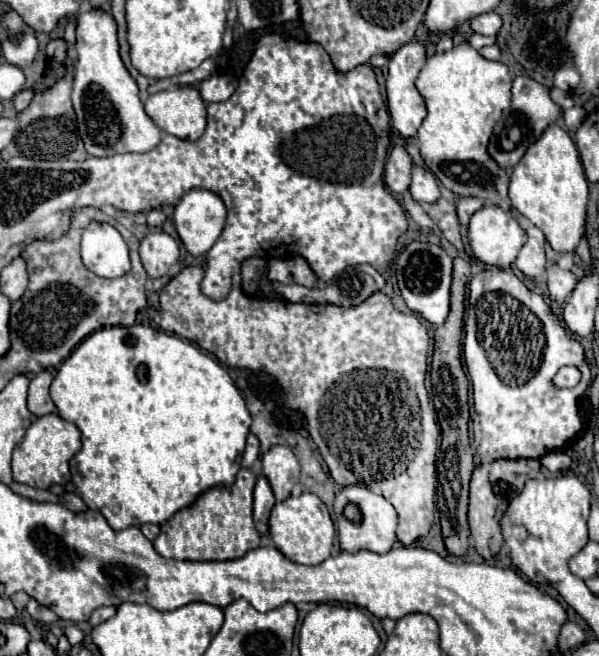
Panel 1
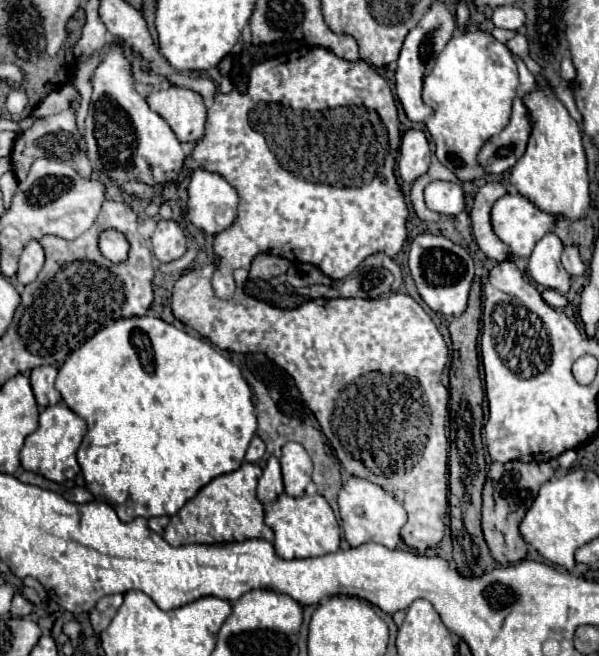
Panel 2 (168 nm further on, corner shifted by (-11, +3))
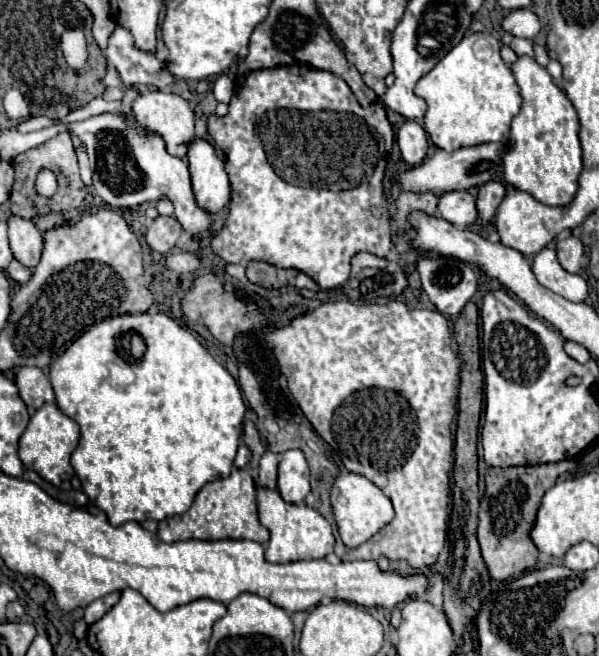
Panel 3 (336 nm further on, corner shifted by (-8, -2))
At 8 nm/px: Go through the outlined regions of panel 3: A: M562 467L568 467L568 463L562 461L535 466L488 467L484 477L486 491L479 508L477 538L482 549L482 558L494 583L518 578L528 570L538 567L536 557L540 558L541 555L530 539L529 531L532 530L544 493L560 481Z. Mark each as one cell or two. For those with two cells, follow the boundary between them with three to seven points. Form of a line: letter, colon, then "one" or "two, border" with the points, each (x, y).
A: one

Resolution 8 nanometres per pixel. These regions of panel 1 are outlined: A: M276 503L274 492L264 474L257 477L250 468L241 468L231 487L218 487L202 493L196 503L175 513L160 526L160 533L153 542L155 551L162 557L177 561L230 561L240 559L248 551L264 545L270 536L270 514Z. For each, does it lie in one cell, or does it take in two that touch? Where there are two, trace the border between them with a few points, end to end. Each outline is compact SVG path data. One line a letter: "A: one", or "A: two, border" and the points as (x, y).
A: two, border (257, 477), (252, 489), (252, 520), (257, 532), (264, 540)

